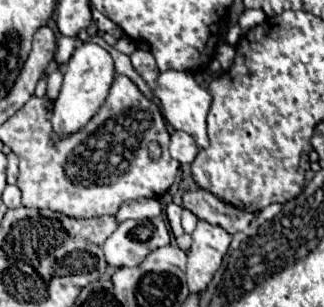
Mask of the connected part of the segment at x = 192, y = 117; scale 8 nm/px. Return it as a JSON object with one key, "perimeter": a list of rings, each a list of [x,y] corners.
{"perimeter":[[[177,70],[161,72],[157,78],[157,88],[153,90],[153,94],[161,100],[163,116],[175,130],[183,130],[183,132],[191,134],[199,148],[205,148],[209,144],[205,118],[207,118],[207,112],[211,108],[211,94],[193,80],[191,72],[177,72]]]}

